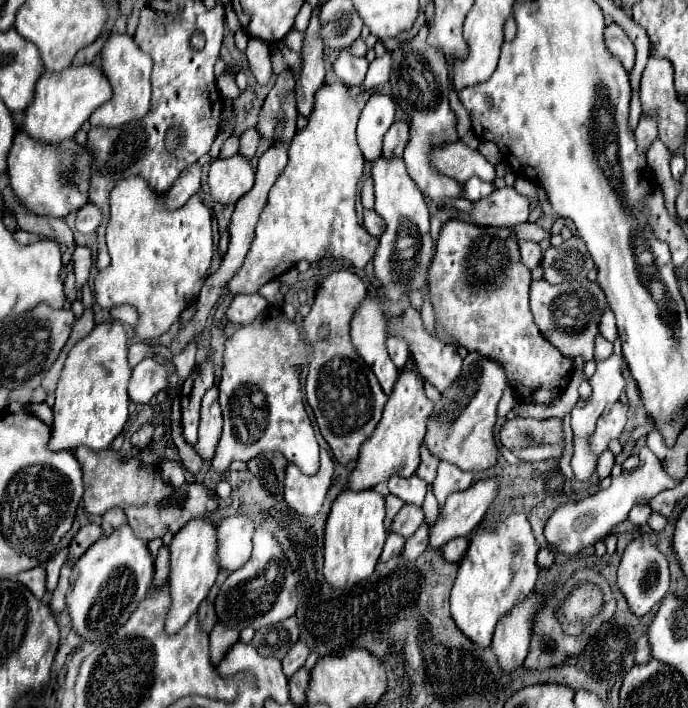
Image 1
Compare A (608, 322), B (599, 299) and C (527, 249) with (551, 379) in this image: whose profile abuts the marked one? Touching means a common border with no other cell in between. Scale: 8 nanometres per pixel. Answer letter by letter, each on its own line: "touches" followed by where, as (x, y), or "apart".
A: apart
B: touches (541, 330)
C: touches (521, 257)

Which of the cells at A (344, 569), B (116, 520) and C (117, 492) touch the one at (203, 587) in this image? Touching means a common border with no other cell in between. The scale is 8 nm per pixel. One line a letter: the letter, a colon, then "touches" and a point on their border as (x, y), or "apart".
A: apart
B: apart
C: touches (190, 520)

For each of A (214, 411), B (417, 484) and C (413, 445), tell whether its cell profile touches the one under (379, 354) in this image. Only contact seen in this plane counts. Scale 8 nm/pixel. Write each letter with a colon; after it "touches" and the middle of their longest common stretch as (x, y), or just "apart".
A: apart
B: apart
C: touches (395, 382)

